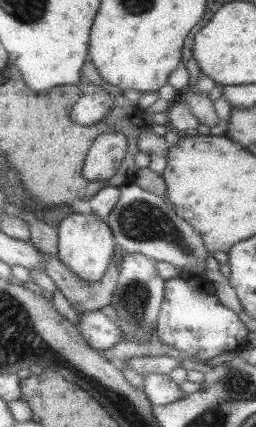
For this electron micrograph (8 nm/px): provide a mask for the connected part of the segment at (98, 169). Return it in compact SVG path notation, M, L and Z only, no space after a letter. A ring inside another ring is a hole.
M109 130L90 145L83 177L89 181L108 180L117 173L127 152L127 138L120 130Z

